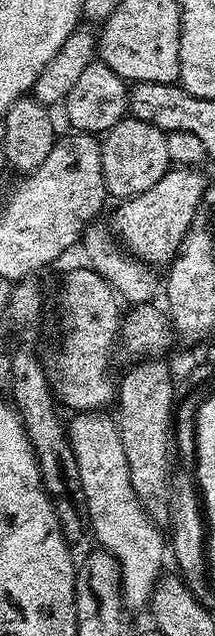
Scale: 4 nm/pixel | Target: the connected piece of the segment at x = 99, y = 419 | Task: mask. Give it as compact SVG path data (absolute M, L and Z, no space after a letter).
M103 410L81 411L71 416L72 420L66 423L66 432L72 444L73 455L77 461L78 477L84 493L84 507L87 511L87 522L90 531L96 534L101 548L115 557L120 566L120 594L124 597L125 608L149 606L152 591L156 588L156 580L161 578L160 566L164 563L166 555L166 539L158 524L148 518L142 509L138 497L134 493L134 485L130 485L130 465L126 461L126 449L122 449L122 437L116 428L116 420L111 414Z

